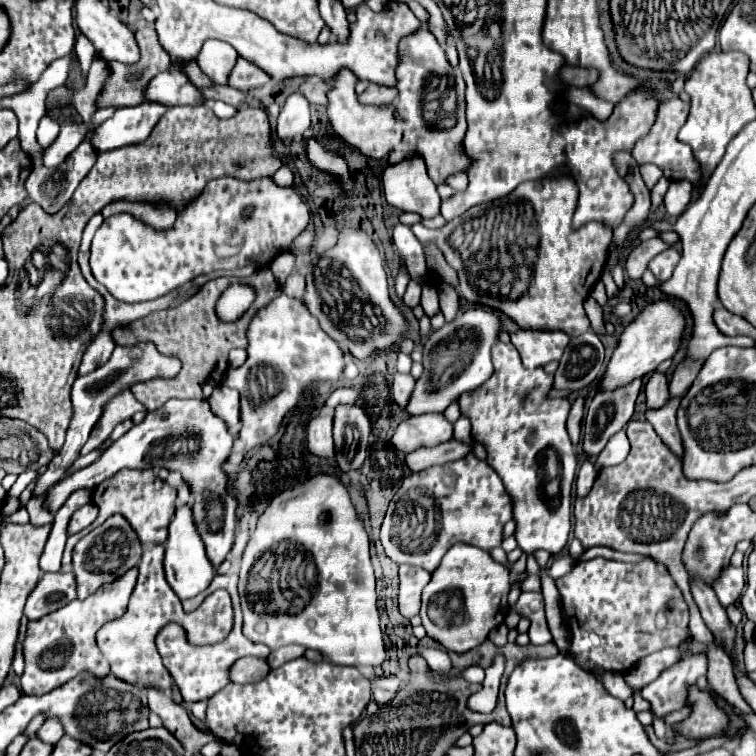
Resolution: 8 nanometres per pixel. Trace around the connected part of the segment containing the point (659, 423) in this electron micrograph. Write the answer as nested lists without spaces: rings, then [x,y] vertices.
[[[670,396],[666,408],[646,408],[644,416],[654,426],[654,430],[658,432],[658,436],[662,436],[662,440],[670,446],[670,450],[682,458],[680,432],[678,432],[678,426],[676,426],[678,404],[680,404],[680,398]]]

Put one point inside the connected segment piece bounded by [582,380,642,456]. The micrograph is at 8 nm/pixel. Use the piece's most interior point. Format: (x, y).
(607, 413)

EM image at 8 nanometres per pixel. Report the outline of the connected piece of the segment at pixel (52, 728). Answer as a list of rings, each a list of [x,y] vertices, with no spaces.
[[[48,718],[42,728],[36,732],[36,736],[40,740],[46,740],[46,744],[56,744],[62,736],[64,736],[64,730],[62,730],[62,724],[54,718]]]

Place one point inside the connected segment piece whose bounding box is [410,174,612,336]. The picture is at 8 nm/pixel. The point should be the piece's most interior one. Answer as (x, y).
(530, 263)

